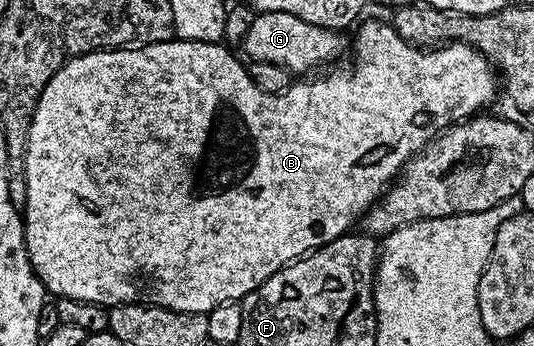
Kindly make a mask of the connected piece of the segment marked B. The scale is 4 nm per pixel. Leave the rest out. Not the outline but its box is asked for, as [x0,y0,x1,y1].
[22,19,498,314]

